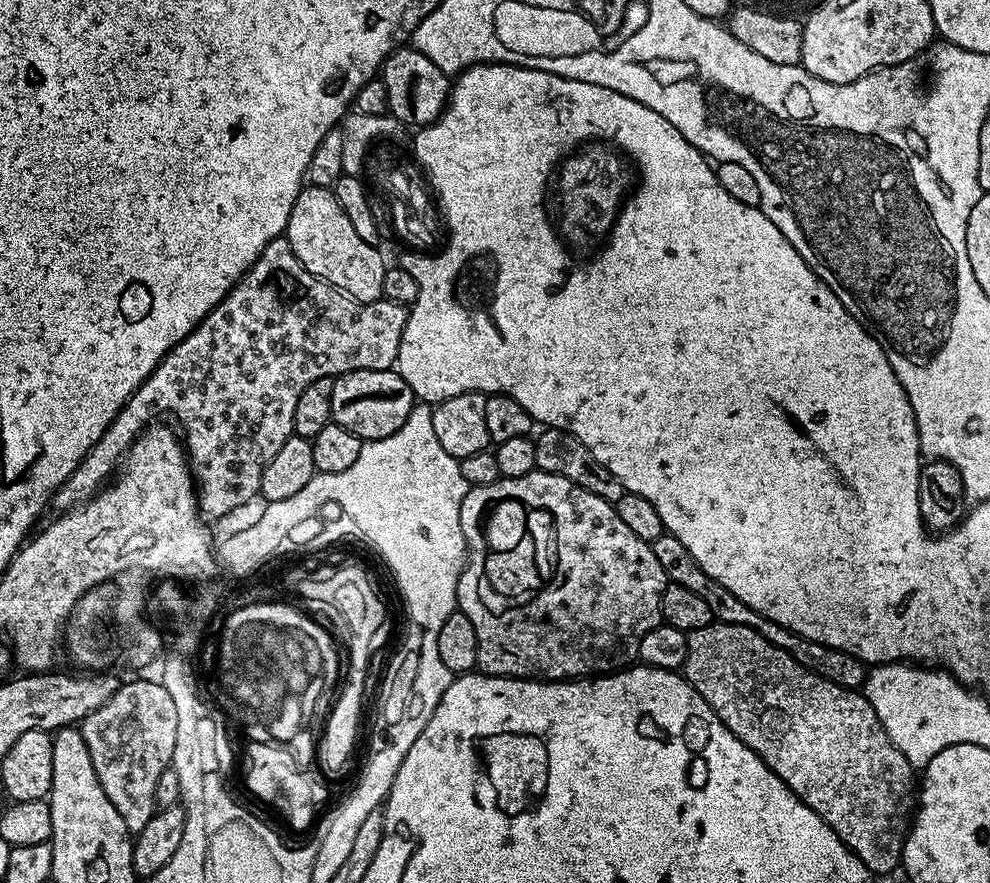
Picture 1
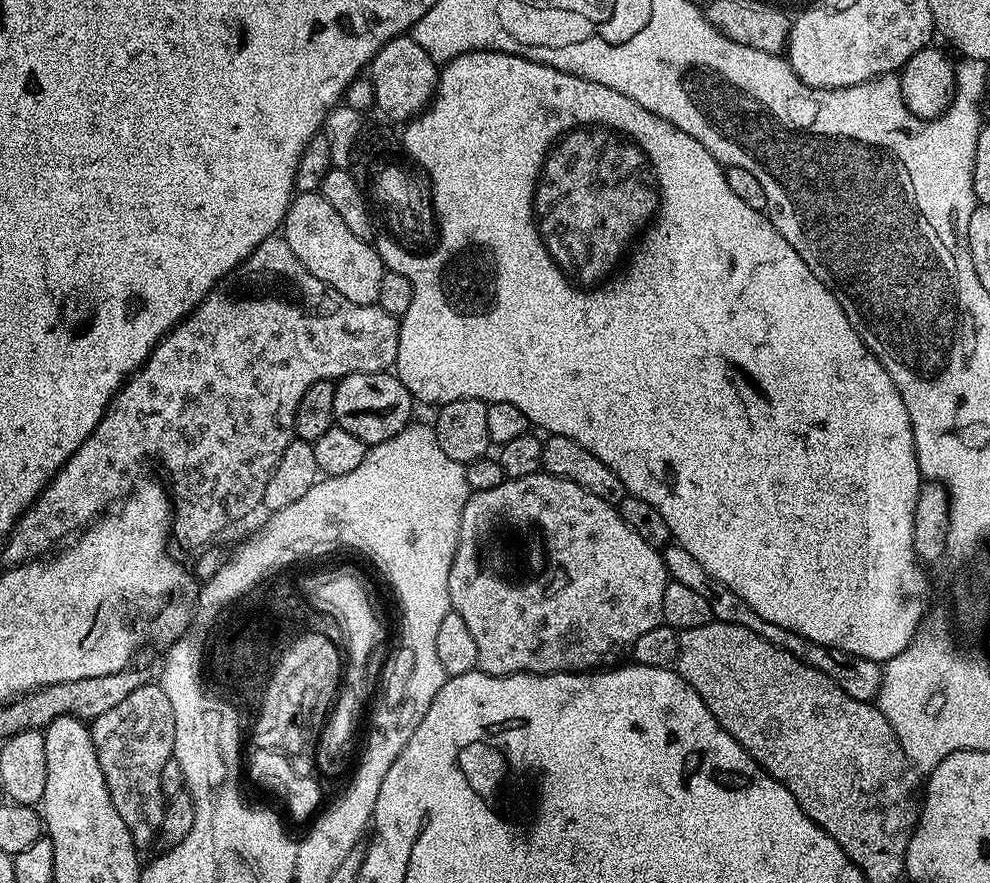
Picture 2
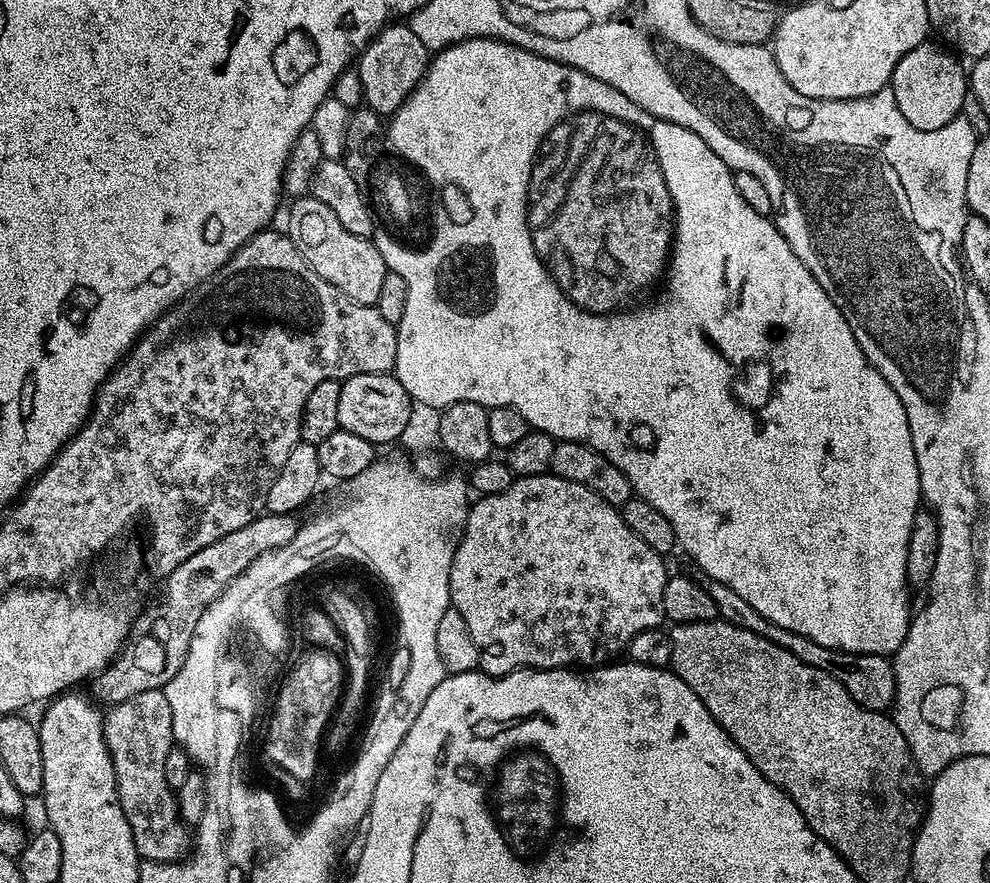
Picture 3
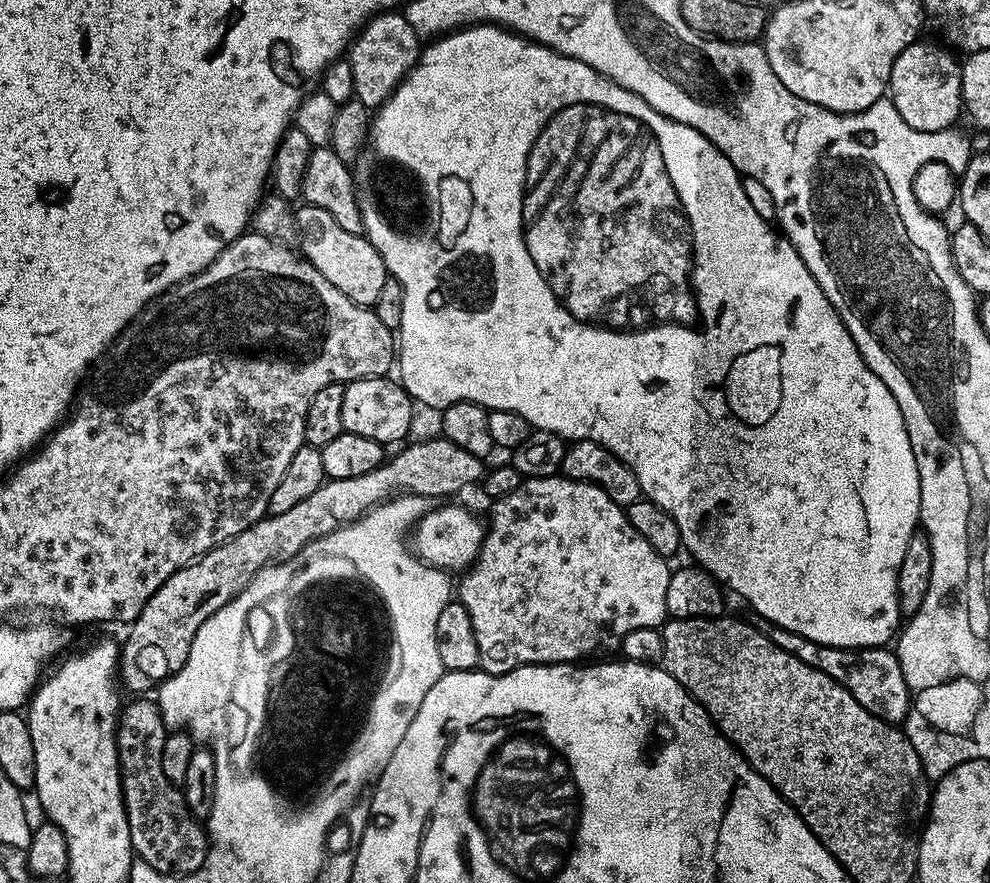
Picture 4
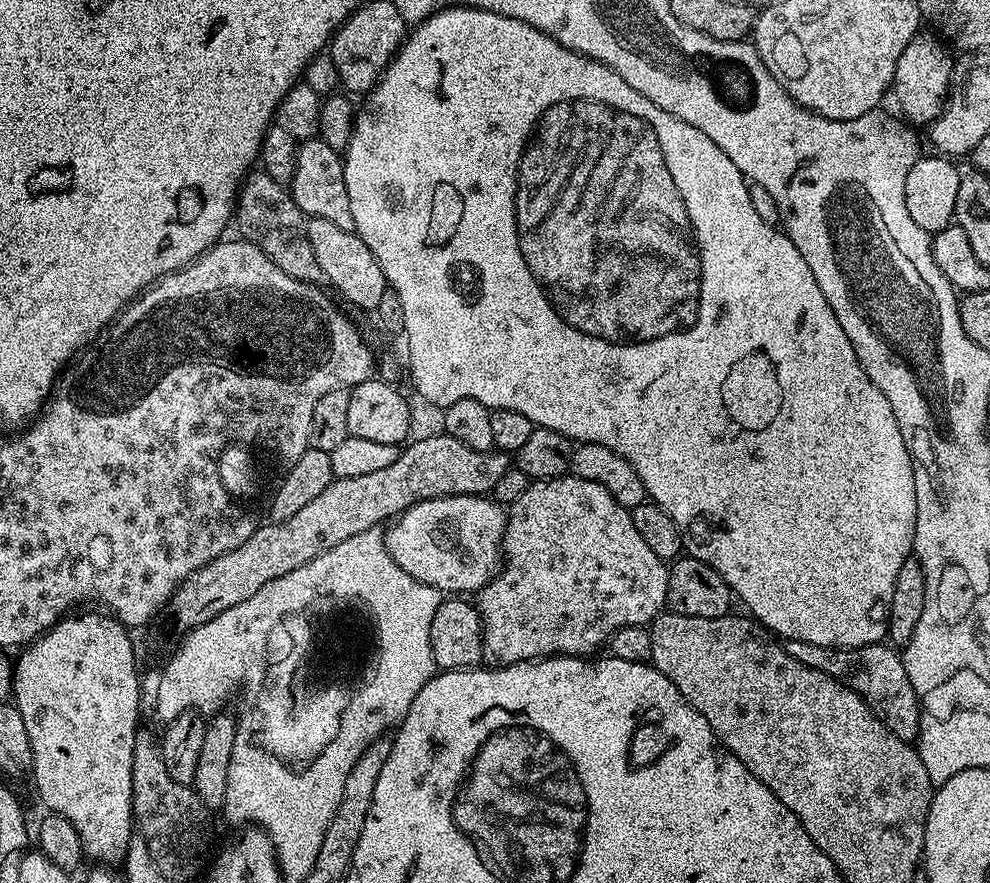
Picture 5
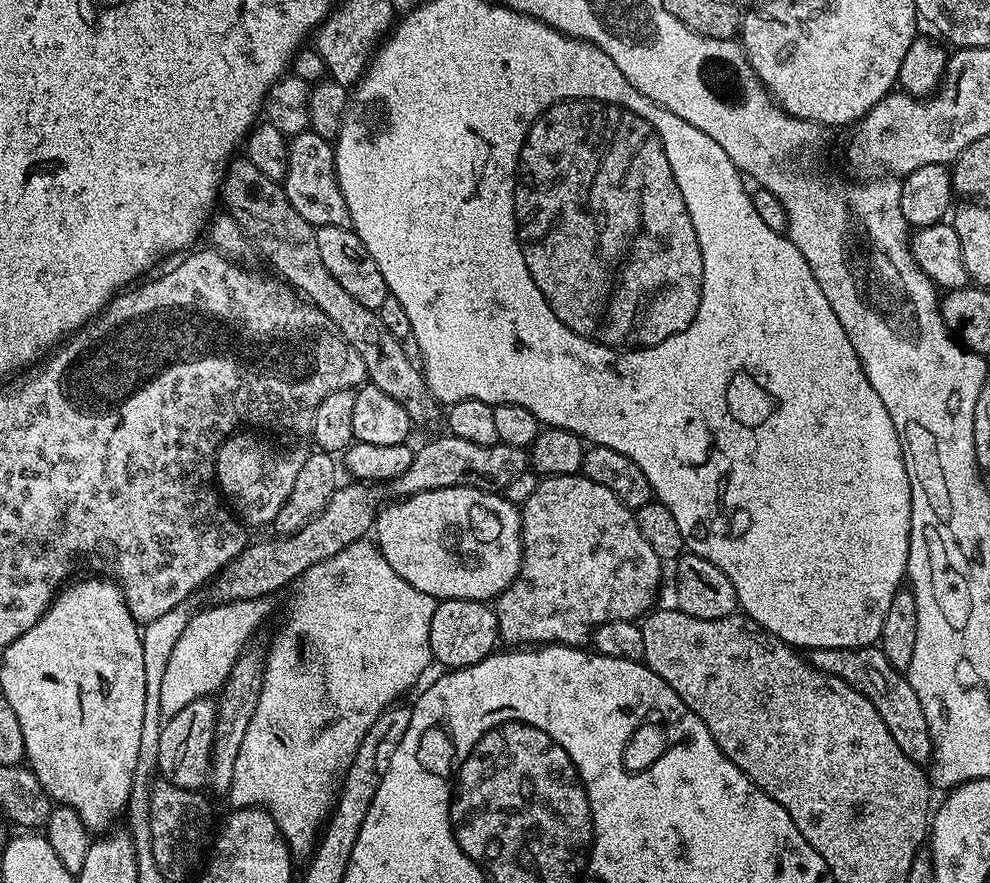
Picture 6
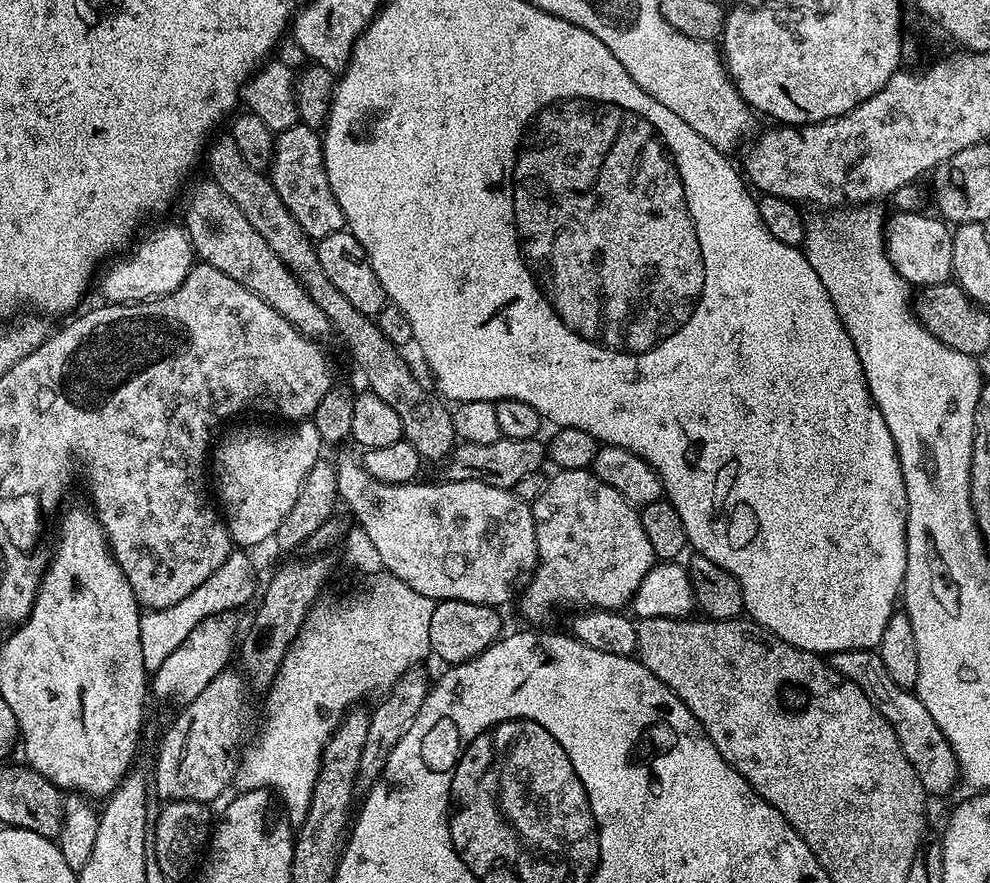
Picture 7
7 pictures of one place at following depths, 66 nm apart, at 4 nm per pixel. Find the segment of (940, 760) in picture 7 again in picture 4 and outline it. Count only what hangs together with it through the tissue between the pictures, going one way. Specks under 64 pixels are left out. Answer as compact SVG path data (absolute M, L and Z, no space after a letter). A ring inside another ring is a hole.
M760 620L758 627L761 632L766 632L768 637L782 646L794 658L806 662L806 666L814 666L814 670L822 670L834 682L838 682L870 714L882 718L888 724L903 725L908 719L912 706L912 696L906 686L906 678L902 674L902 666L898 662L895 651L891 647L879 648L835 648L834 646L822 646L818 642L810 642L810 638L802 638L790 630L782 630L774 626L769 620Z

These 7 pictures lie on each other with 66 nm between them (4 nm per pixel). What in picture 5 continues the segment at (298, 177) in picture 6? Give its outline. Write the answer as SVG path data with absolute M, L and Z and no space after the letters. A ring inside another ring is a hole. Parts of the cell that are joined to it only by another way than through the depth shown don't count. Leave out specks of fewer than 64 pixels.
M322 139L305 140L299 145L290 191L305 217L326 218L326 222L334 222L334 226L342 226L342 230L356 231L354 214L350 211L350 194L346 194L344 161L341 153L335 152Z

